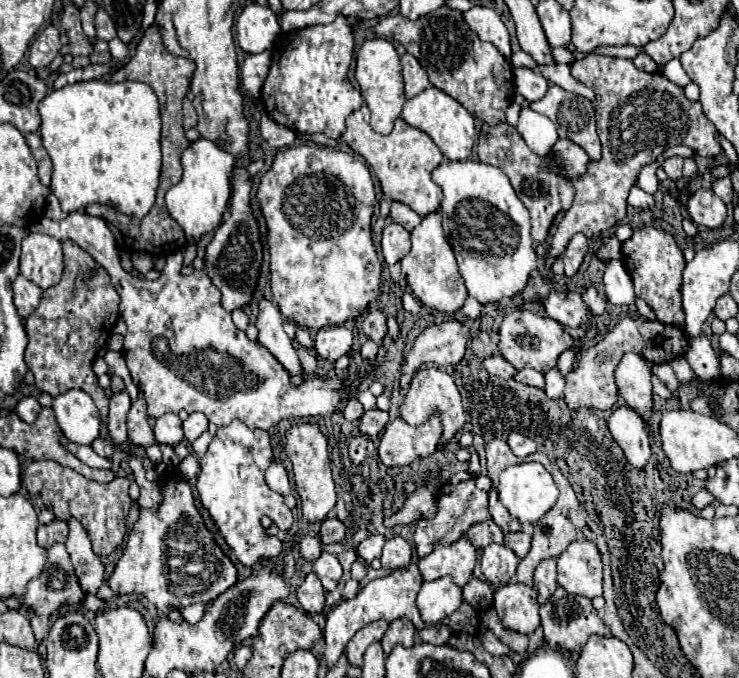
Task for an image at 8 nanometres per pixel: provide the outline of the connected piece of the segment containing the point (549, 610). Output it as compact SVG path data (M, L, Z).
M557 586L555 594L541 606L541 626L545 632L545 642L563 652L579 652L591 634L605 634L605 624L597 616L591 600L579 594L569 594L561 586Z

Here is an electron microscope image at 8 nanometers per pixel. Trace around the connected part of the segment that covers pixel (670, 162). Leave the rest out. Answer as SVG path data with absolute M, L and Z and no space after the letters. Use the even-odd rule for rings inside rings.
M673 156L673 158L667 158L663 162L663 170L667 172L667 176L671 180L679 180L683 176L683 158L681 156Z

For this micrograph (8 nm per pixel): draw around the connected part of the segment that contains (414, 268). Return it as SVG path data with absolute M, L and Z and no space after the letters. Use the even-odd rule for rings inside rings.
M431 212L423 216L421 224L411 232L411 252L401 260L403 272L407 276L407 284L413 290L413 294L421 300L421 304L435 308L439 312L455 312L463 306L467 298L467 290L463 284L463 278L457 270L455 254L451 250L451 244L447 242L447 236L441 228L441 214Z

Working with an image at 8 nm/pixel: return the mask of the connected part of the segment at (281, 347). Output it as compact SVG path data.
M267 298L259 300L259 314L255 326L259 330L257 340L291 372L293 382L299 384L299 376L303 374L303 368L299 364L299 358L295 354L289 336L283 330L283 316L271 300Z

